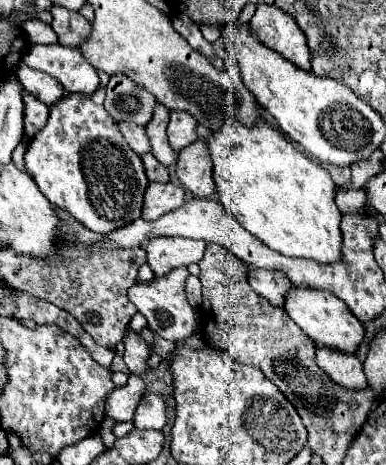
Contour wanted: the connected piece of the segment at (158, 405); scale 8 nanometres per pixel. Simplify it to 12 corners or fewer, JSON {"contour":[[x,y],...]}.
{"contour":[[146,394],[136,406],[134,428],[162,430],[168,402]]}

